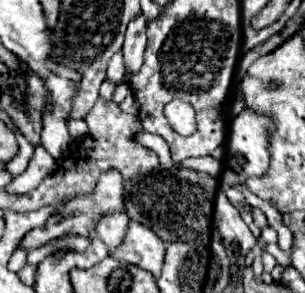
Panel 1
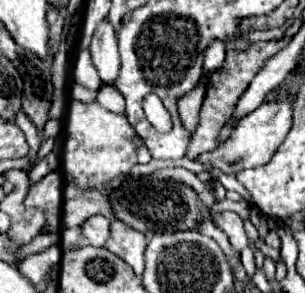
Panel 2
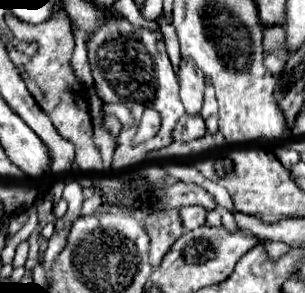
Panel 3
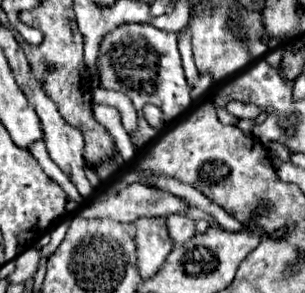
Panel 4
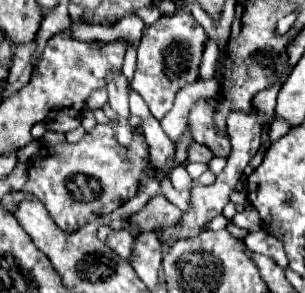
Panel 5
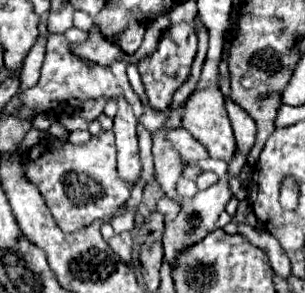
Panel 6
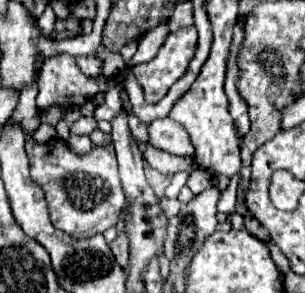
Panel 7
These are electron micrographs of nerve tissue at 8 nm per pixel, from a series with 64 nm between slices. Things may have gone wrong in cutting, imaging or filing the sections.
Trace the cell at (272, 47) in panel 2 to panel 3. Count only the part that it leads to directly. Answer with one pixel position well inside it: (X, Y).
(46, 74)

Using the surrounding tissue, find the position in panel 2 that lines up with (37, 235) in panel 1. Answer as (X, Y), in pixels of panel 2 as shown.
(41, 234)

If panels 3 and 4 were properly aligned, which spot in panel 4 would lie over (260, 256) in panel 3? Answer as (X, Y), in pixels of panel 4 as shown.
(257, 262)

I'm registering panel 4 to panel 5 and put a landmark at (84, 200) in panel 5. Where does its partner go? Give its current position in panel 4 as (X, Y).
(212, 186)

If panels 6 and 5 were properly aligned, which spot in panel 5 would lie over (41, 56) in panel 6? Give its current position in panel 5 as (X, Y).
(40, 55)

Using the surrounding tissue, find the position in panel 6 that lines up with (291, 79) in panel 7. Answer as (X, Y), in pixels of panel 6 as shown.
(291, 80)

